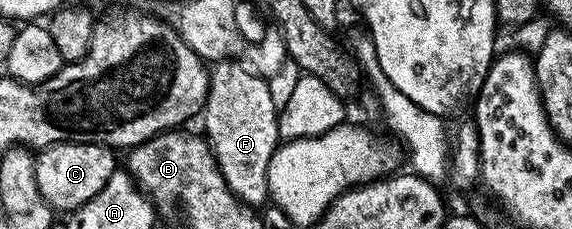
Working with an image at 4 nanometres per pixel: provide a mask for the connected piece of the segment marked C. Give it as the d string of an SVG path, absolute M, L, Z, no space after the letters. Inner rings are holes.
M54 143L35 155L35 177L41 197L56 213L70 213L84 207L105 189L105 181L117 170L116 152L103 143Z

